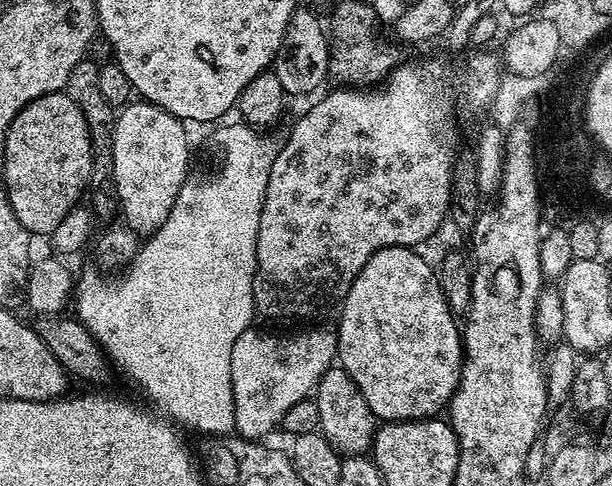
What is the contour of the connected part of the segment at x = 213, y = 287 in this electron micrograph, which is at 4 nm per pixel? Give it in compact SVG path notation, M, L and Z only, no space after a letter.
M244 122L237 124L224 123L211 136L211 144L219 155L219 165L215 172L207 172L204 176L192 175L186 179L177 194L176 204L172 208L166 222L154 233L142 241L141 247L134 253L135 261L127 268L124 276L102 276L99 272L78 273L74 285L73 309L74 315L93 334L93 338L102 347L108 361L119 368L127 376L135 376L135 380L147 391L147 396L155 404L160 404L165 411L179 424L188 424L199 432L207 432L211 436L221 436L230 433L235 426L235 403L233 402L233 382L231 381L231 359L233 358L233 342L241 338L241 334L252 327L256 319L255 299L253 298L253 282L257 266L257 230L263 213L265 190L269 186L269 170L273 170L273 162L279 153L280 137L267 136L266 131L252 127Z

